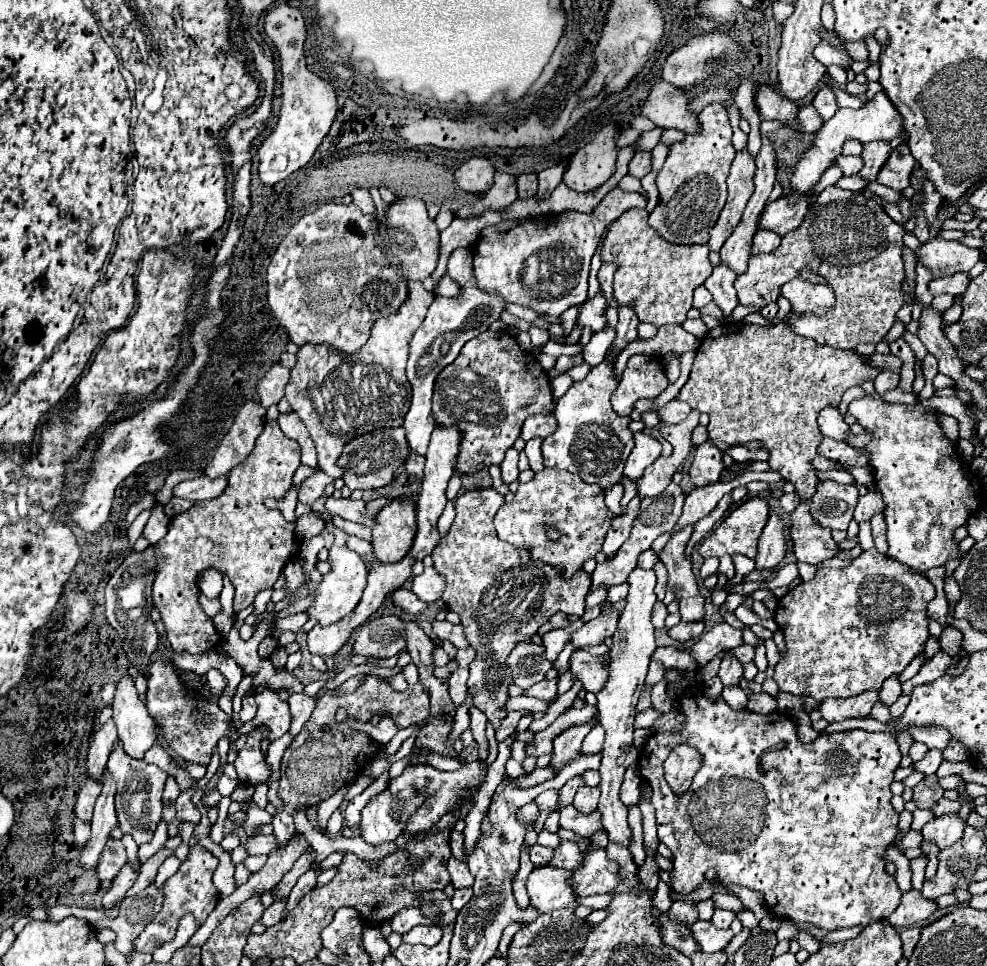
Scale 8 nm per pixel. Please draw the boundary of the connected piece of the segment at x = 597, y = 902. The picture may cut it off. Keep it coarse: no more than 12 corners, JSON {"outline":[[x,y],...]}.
{"outline":[[608,894],[576,898],[576,904],[604,908],[608,906]]}

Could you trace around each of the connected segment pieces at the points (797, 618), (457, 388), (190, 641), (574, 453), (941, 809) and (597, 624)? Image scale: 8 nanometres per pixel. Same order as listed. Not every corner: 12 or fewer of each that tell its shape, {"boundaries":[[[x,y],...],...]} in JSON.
{"boundaries":[[[864,550],[778,600],[780,690],[880,690],[934,586]],[[486,330],[436,378],[432,416],[464,432],[456,468],[500,464],[552,412],[540,362]],[[270,420],[218,498],[170,518],[152,604],[174,650],[222,640],[196,600],[216,566],[234,610],[300,552],[282,500],[298,442]],[[602,362],[554,408],[544,466],[600,488],[620,482],[634,440],[610,406]],[[940,798],[932,808],[936,816],[958,814],[960,800]],[[618,614],[586,622],[570,634],[576,650],[602,644],[614,634]]]}

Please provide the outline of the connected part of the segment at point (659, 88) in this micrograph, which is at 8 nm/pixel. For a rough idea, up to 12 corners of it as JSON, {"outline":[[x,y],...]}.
{"outline":[[664,80],[652,84],[640,114],[656,126],[694,134],[688,96]]}

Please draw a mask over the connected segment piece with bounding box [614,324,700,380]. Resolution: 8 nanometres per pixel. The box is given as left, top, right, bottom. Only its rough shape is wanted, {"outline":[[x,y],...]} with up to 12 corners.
{"outline":[[664,324],[650,340],[634,340],[617,357],[620,380],[635,354],[688,352],[700,338],[678,324]]}

